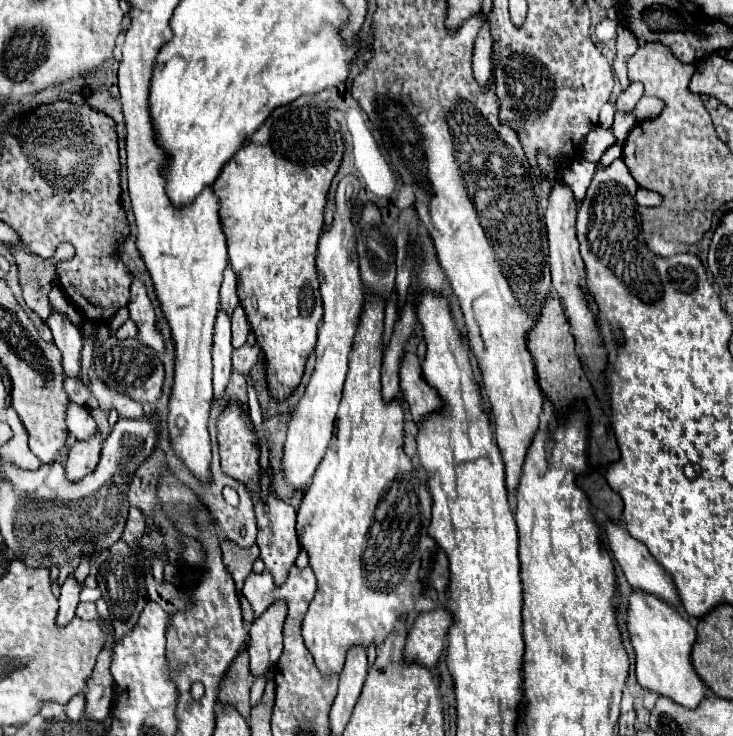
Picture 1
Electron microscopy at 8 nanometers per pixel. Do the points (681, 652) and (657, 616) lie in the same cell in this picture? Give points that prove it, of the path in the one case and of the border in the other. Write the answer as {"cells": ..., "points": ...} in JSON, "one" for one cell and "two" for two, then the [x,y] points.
{"cells":"one","points":[[666,639]]}

